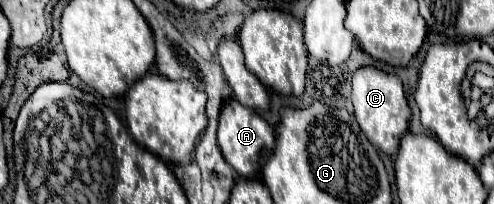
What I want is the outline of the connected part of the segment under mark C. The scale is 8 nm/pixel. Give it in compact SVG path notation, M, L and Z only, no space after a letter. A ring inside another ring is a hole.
M364 66L352 76L352 104L354 116L366 138L384 154L394 156L402 134L408 132L412 110L408 106L402 80L396 74L386 74L374 66Z

